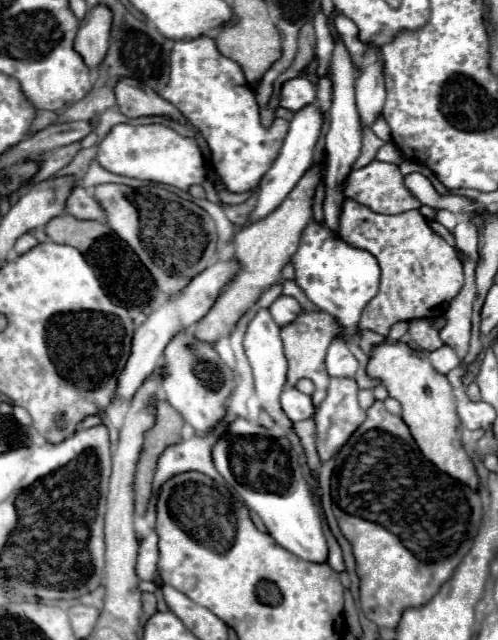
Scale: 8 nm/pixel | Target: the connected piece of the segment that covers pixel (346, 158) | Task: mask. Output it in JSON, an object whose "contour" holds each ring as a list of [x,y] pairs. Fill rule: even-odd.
{"contour":[[[339,36],[335,50],[333,50],[333,58],[331,58],[331,74],[333,74],[333,104],[331,104],[331,124],[329,124],[329,132],[327,132],[327,178],[325,178],[325,224],[331,230],[339,230],[339,206],[343,202],[343,182],[353,166],[353,162],[359,156],[361,150],[361,120],[359,120],[359,112],[355,106],[355,78],[357,78],[357,70],[355,64]]]}

